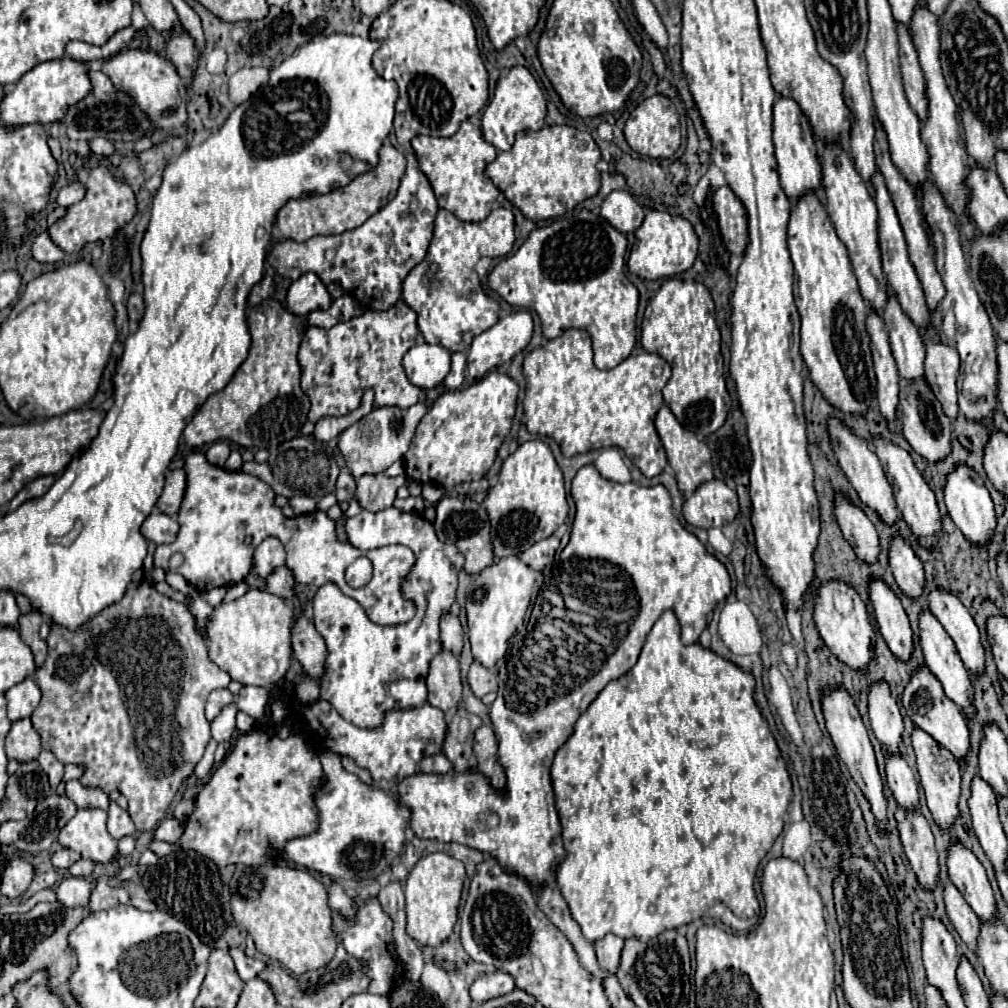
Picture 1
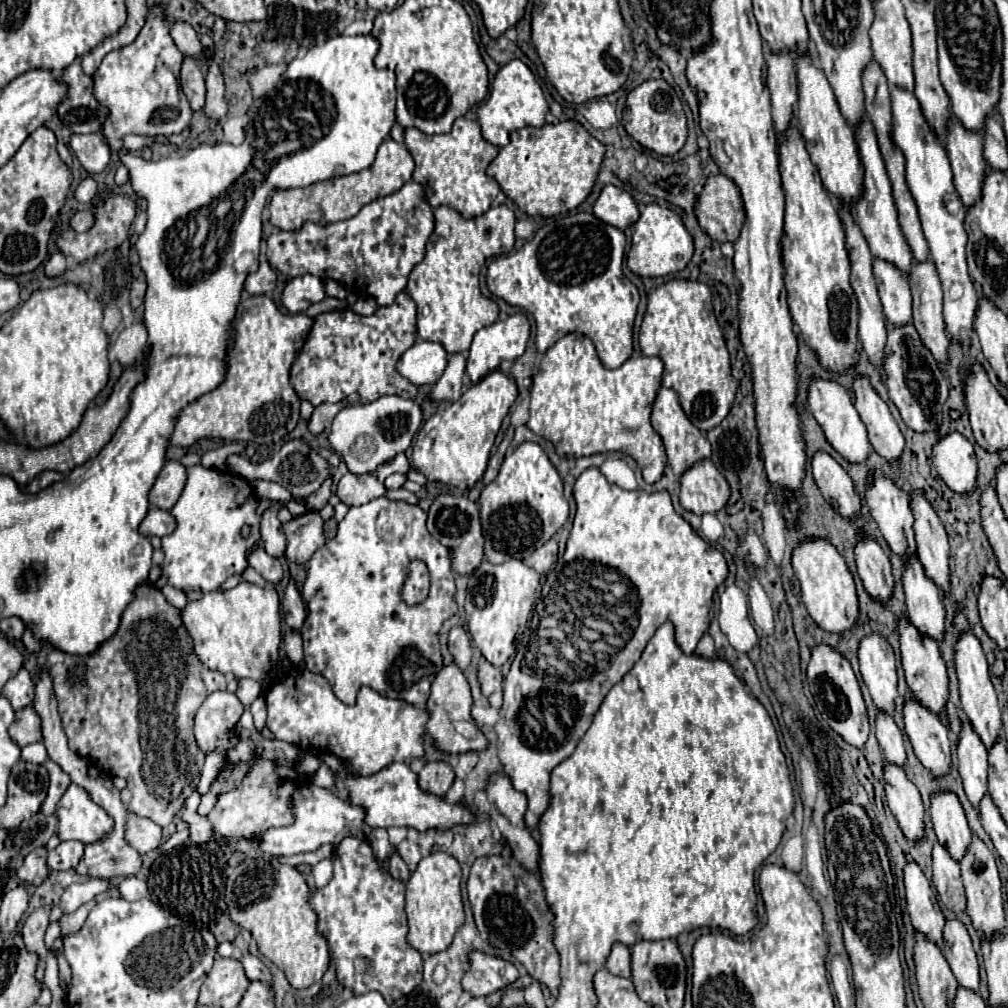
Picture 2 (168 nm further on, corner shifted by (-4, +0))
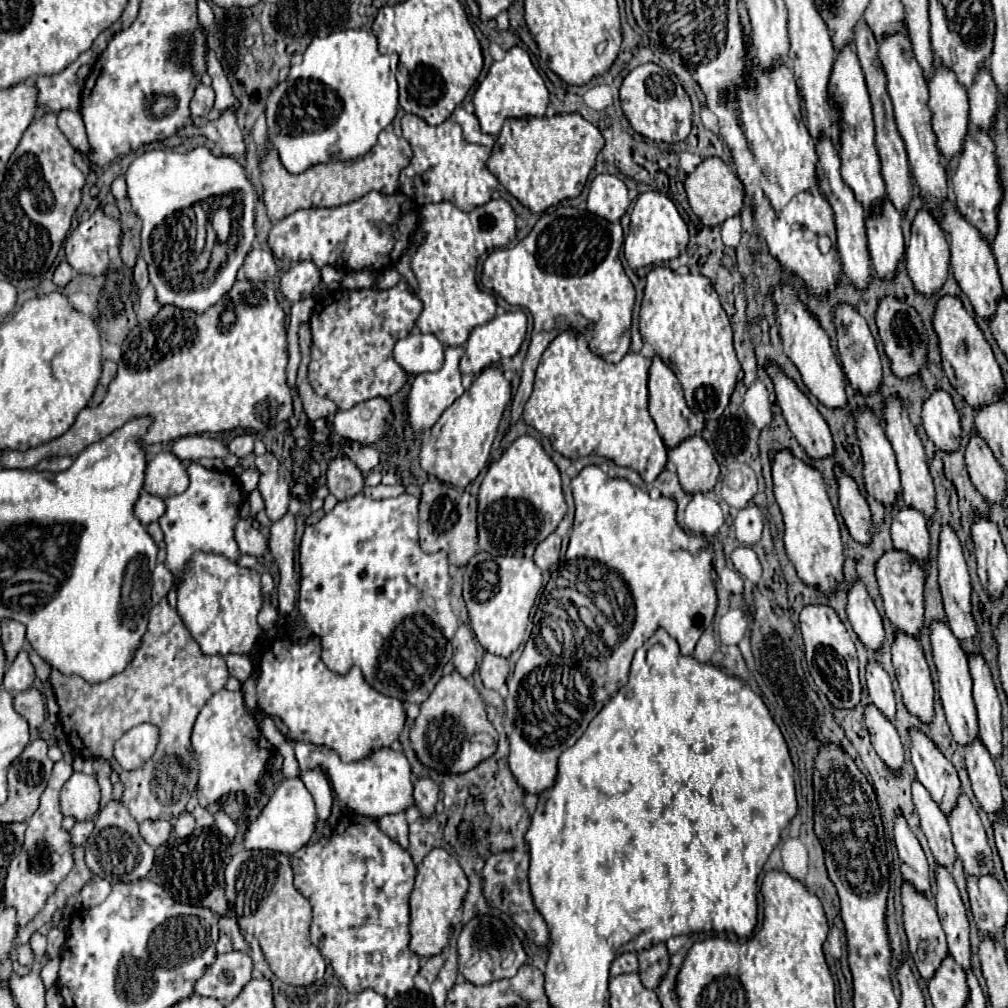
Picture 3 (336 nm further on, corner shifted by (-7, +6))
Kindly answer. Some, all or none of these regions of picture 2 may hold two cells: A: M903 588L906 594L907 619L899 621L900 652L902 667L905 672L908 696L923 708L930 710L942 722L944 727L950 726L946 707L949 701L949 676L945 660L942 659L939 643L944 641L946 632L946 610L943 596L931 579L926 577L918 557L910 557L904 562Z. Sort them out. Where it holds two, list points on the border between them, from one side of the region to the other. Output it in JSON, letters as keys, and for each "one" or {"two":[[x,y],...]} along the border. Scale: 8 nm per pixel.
{"A":{"two":[[907,620],[921,633],[938,643]]}}

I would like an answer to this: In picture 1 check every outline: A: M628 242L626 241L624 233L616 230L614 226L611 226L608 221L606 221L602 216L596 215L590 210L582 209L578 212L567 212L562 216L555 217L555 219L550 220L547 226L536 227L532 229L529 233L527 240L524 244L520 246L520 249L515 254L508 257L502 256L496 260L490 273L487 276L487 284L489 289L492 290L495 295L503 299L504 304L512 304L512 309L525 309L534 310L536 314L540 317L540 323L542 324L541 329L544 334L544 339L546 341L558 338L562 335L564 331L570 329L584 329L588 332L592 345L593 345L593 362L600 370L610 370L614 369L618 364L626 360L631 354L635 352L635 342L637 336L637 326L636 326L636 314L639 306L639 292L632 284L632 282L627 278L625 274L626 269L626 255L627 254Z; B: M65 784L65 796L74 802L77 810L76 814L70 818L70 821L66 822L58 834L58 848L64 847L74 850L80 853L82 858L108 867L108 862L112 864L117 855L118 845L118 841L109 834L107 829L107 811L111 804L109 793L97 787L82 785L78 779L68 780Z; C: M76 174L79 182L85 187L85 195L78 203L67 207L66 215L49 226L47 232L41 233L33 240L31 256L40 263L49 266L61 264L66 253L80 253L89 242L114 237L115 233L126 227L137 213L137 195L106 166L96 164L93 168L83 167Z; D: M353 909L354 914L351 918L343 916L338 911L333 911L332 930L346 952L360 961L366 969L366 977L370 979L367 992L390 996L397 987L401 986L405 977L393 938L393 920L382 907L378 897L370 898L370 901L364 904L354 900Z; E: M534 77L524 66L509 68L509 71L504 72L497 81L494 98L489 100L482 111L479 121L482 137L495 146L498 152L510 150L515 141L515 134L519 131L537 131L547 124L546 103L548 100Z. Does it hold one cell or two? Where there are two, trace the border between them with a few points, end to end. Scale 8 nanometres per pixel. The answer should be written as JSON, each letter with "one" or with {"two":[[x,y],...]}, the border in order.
{"A":"one","B":{"two":[[77,808],[98,807],[106,811]]},"C":{"two":[[47,232],[49,237],[65,253]]},"D":"one","E":"one"}

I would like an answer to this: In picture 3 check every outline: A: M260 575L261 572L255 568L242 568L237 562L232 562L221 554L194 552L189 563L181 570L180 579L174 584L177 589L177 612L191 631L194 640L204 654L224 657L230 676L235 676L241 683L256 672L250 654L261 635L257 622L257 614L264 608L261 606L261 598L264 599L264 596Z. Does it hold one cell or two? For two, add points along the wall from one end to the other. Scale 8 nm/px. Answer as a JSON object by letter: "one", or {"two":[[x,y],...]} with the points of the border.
{"A":{"two":[[249,655],[243,652],[227,652],[223,656]]}}

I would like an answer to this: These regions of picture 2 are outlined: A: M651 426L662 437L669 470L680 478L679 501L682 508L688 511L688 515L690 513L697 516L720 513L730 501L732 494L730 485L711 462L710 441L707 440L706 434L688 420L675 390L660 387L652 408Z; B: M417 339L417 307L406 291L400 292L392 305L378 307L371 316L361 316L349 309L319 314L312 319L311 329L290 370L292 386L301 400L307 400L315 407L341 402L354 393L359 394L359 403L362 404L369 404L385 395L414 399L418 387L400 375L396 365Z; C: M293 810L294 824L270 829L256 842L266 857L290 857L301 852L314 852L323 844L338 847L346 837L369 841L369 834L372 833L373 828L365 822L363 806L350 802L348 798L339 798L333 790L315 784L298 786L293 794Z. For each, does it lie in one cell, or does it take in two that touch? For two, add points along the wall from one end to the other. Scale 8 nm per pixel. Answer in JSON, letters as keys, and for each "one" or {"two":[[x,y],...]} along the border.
{"A":{"two":[[710,459],[704,458],[697,461],[679,477]]},"B":"one","C":"one"}

